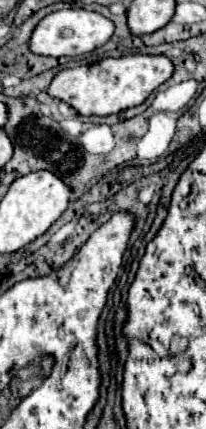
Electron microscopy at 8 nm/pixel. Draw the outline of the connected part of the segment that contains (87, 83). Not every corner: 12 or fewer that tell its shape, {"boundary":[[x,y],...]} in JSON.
{"boundary":[[164,55],[60,71],[46,93],[80,115],[144,103],[172,77]]}

